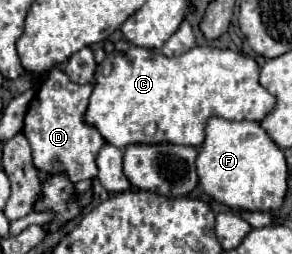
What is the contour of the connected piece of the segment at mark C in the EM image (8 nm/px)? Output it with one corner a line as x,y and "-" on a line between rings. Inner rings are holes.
131,46
127,52
111,52
95,70
95,86
89,98
87,112
83,116
85,124
99,130
107,144
125,148
129,144
185,144
201,146
205,138
205,124
211,116
225,120
255,120
261,122
275,106
275,96
271,96
259,84
259,66
253,58
243,56
233,50
195,46
181,56
167,58
161,52
-
155,126
155,132
143,132

